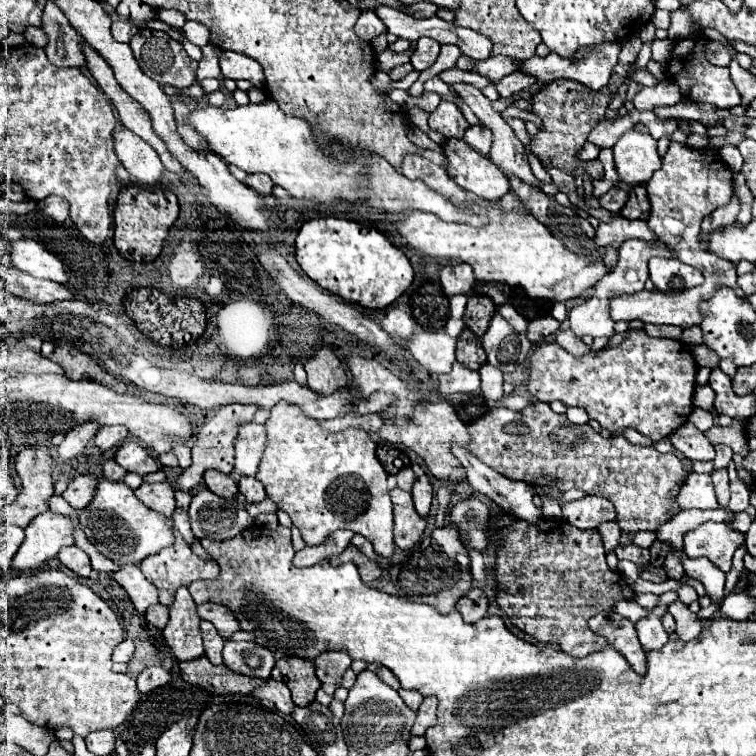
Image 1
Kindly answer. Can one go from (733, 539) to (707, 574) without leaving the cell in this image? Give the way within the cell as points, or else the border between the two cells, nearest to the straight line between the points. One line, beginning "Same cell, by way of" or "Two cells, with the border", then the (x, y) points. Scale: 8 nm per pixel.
Two cells, with the border (682, 551), (690, 559), (707, 557), (716, 567), (719, 567), (719, 570), (724, 571)

